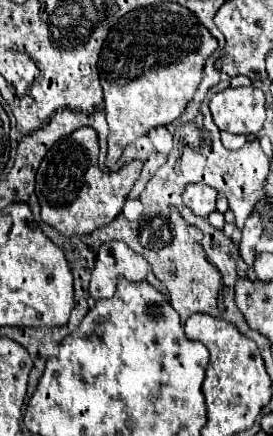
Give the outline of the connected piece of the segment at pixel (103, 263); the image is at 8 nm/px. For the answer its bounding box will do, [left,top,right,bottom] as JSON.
[89,241,151,299]

